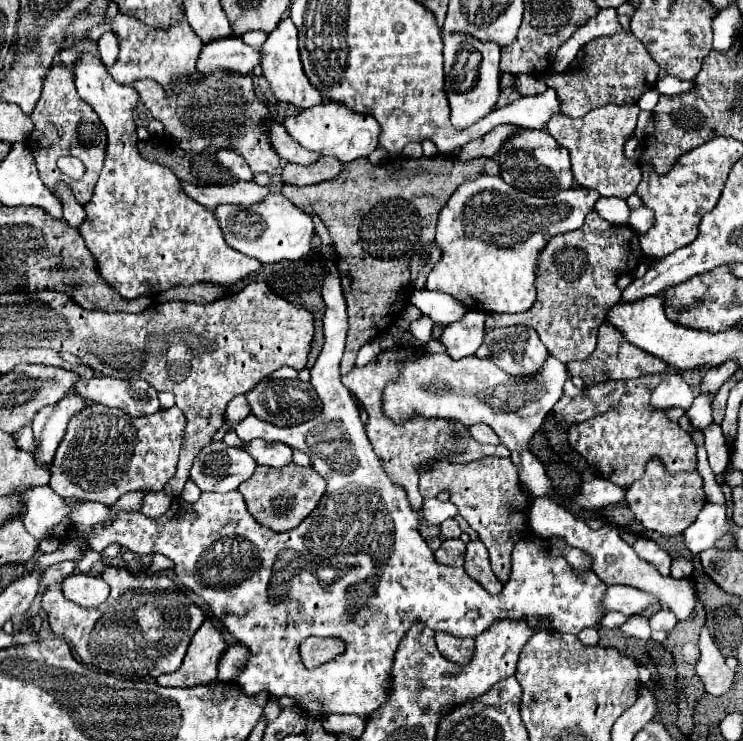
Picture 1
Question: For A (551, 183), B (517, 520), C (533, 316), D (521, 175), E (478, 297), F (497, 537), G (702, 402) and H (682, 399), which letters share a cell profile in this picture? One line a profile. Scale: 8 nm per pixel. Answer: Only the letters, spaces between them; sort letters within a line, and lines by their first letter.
A D
B F
C
E
G
H

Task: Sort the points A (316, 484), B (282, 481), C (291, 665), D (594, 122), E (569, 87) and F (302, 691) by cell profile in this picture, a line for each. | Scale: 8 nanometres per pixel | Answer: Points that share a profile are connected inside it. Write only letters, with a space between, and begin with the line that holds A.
A B
C F
D
E

